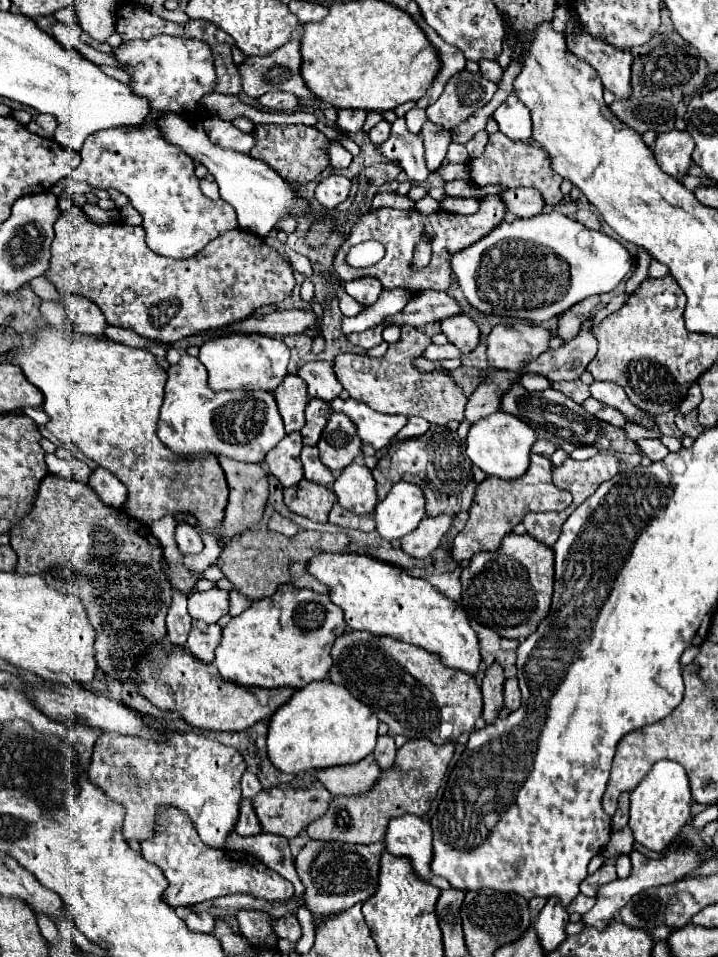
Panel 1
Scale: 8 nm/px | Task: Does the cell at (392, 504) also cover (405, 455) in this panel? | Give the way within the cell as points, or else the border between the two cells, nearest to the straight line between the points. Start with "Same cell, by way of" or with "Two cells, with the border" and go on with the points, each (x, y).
Two cells, with the border (378, 502), (381, 502), (387, 496), (387, 493), (389, 493), (395, 483), (408, 481), (422, 487), (426, 499), (426, 516)

